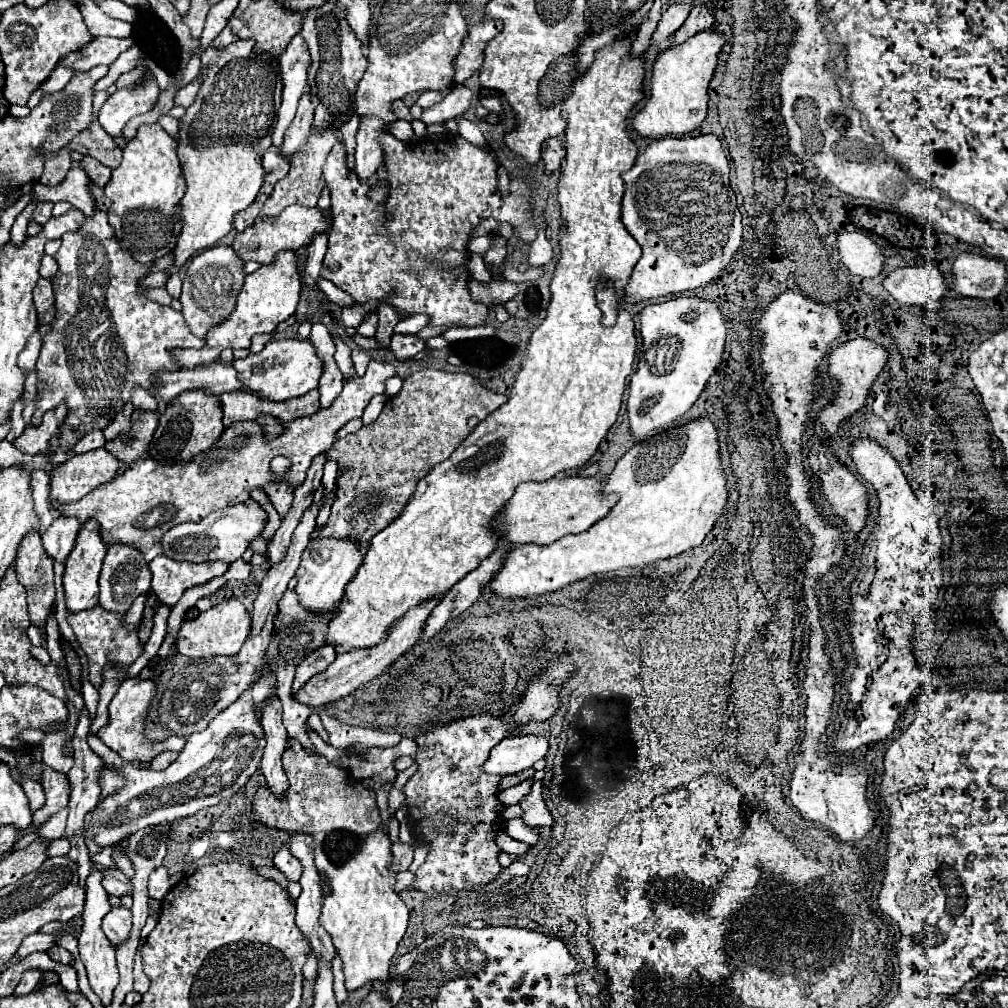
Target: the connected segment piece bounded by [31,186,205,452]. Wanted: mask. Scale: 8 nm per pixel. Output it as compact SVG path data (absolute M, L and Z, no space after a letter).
M93 186L91 192L97 200L95 214L87 218L77 232L67 232L61 238L63 244L59 252L55 254L55 260L59 264L57 278L53 280L57 314L53 320L53 330L43 338L43 348L37 360L39 402L31 422L39 424L41 416L47 410L55 408L61 400L69 408L69 414L61 424L61 436L51 440L49 452L55 452L59 448L67 450L69 446L77 444L77 440L89 430L103 430L123 408L123 404L131 400L131 388L135 384L141 384L147 390L151 388L155 370L179 370L177 362L173 362L169 356L171 348L201 348L205 344L205 340L189 332L181 312L141 296L137 280L147 274L149 266L135 262L129 252L121 250L113 234L113 226L109 226L107 222L109 200L105 200L103 190L97 186Z

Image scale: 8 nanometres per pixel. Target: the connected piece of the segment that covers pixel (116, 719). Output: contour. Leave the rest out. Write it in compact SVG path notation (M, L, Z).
M141 678L123 680L119 690L115 692L111 704L109 704L109 722L101 728L101 732L97 732L97 736L109 748L113 748L121 758L125 758L129 762L151 762L163 750L181 752L181 748L185 748L183 746L185 740L179 736L171 736L159 744L153 744L143 736L143 718L147 714L147 706L153 700L153 696L155 696L155 684L151 680L141 680Z

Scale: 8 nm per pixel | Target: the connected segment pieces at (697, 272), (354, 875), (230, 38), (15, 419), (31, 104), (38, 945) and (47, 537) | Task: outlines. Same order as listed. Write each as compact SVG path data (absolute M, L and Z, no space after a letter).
M715 134L705 136L683 136L683 138L659 138L647 146L643 154L637 156L633 168L623 174L625 196L621 220L625 228L643 244L643 256L635 264L629 284L625 288L627 306L653 300L661 296L679 294L705 286L729 264L731 256L741 244L741 212L731 206L735 202L735 192L729 186L729 162Z
M377 828L359 842L357 852L341 866L327 860L322 844L315 847L315 864L321 878L325 878L331 888L331 892L323 896L319 922L329 932L335 948L341 954L347 990L361 988L371 980L387 980L391 960L407 930L409 910L395 892L397 872L391 870L391 846L393 840L389 838L387 830Z
M223 28L223 32L211 42L211 46L213 48L227 48L231 42L235 42L237 40L237 36L235 34L231 34L231 30L229 28Z
M21 396L15 406L13 406L13 412L11 412L11 430L7 434L7 440L13 442L25 428L25 420L23 420L23 406L25 406L25 398Z
M59 64L59 66L51 72L51 76L32 93L27 102L27 106L32 109L41 101L45 94L53 94L53 92L63 90L71 78L73 78L73 70L67 68L65 64Z
M33 934L33 936L27 936L23 942L21 942L21 948L17 950L17 958L25 958L33 952L47 952L51 946L55 946L55 938L53 936L47 936L47 934Z
M73 516L55 518L53 524L41 534L45 552L55 560L65 562L65 558L69 556L69 552L75 546L75 538L77 538L79 528L81 528L81 522L73 520Z

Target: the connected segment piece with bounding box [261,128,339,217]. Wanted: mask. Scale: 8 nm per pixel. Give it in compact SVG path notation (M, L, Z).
M325 128L325 130L313 130L313 134L309 136L309 142L305 144L305 148L301 148L295 156L293 156L293 166L289 170L289 174L279 180L273 188L273 194L267 198L267 202L263 204L261 210L262 216L275 217L280 214L286 207L292 204L305 204L305 206L315 206L317 198L321 194L321 168L325 164L327 154L331 152L331 148L337 144L339 140L335 138L335 128Z

